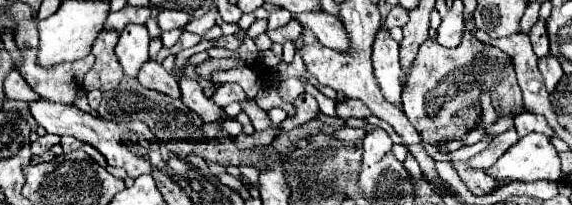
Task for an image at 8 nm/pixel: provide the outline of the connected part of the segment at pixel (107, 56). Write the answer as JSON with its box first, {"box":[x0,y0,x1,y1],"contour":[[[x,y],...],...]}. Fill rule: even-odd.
{"box":[83,30,123,92],"contour":[[[105,30],[97,36],[93,44],[93,54],[95,54],[95,66],[85,74],[83,78],[83,88],[87,92],[91,90],[113,90],[119,86],[123,78],[123,68],[115,56],[115,44],[117,44],[119,34],[115,30]]]}

